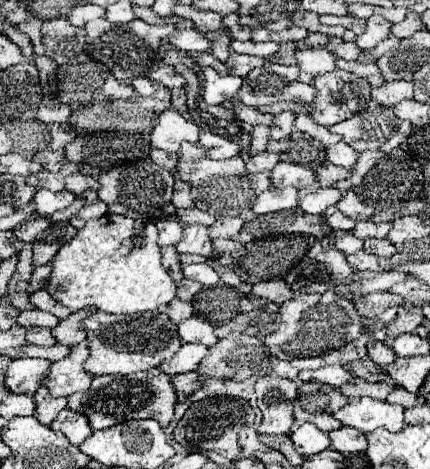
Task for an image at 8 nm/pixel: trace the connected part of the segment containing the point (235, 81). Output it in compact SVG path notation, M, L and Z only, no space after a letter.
M202 68L202 98L208 104L222 104L242 88L244 78L240 76L220 76L214 68Z

